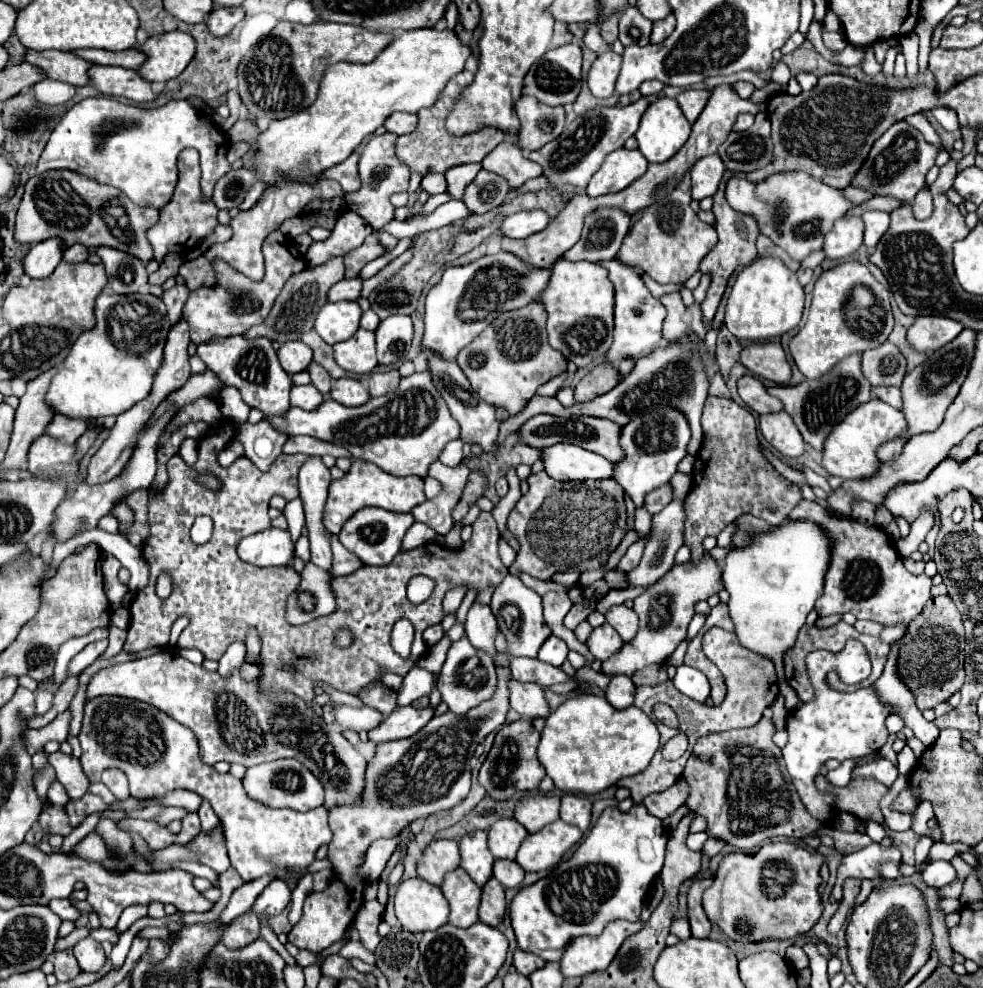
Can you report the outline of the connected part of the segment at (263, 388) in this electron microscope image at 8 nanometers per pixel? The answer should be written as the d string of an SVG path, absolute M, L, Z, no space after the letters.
M228 336L228 338L212 338L198 346L196 354L206 362L208 370L212 370L224 384L240 390L244 402L252 408L264 412L264 416L284 414L290 408L288 392L292 388L290 376L282 370L276 350L268 338L244 338L244 336Z

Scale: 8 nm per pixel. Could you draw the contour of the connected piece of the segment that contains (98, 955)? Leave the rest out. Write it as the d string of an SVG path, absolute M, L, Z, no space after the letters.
M92 938L80 940L74 946L74 956L84 972L100 972L106 962L106 954L102 950L102 944Z

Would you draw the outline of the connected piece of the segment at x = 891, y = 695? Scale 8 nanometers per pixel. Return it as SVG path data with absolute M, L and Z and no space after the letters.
M902 638L892 644L884 674L872 684L872 690L878 694L880 702L884 702L888 708L894 710L894 714L898 714L904 720L904 726L910 728L920 742L924 742L926 746L932 746L932 742L936 742L940 732L932 722L928 722L922 716L922 712L916 706L916 698L912 696L912 690L908 690L908 686L904 686L904 680L900 678L900 674L896 670L900 642L902 642Z

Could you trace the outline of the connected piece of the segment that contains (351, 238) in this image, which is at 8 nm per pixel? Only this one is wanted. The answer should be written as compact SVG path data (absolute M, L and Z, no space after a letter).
M348 210L338 218L330 238L322 242L312 242L312 246L306 252L306 264L318 266L328 258L344 256L356 250L356 246L360 246L370 232L372 226L368 226L368 222L364 222L358 214Z

